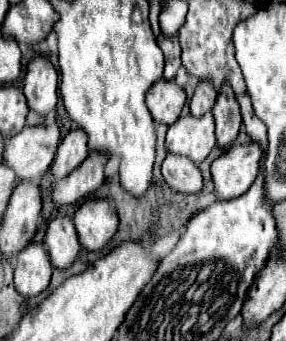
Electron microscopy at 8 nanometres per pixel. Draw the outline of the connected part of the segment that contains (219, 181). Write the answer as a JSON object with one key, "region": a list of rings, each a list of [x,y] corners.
{"region":[[[255,142],[233,144],[211,164],[215,194],[219,200],[231,200],[245,194],[259,174],[263,148]]]}

